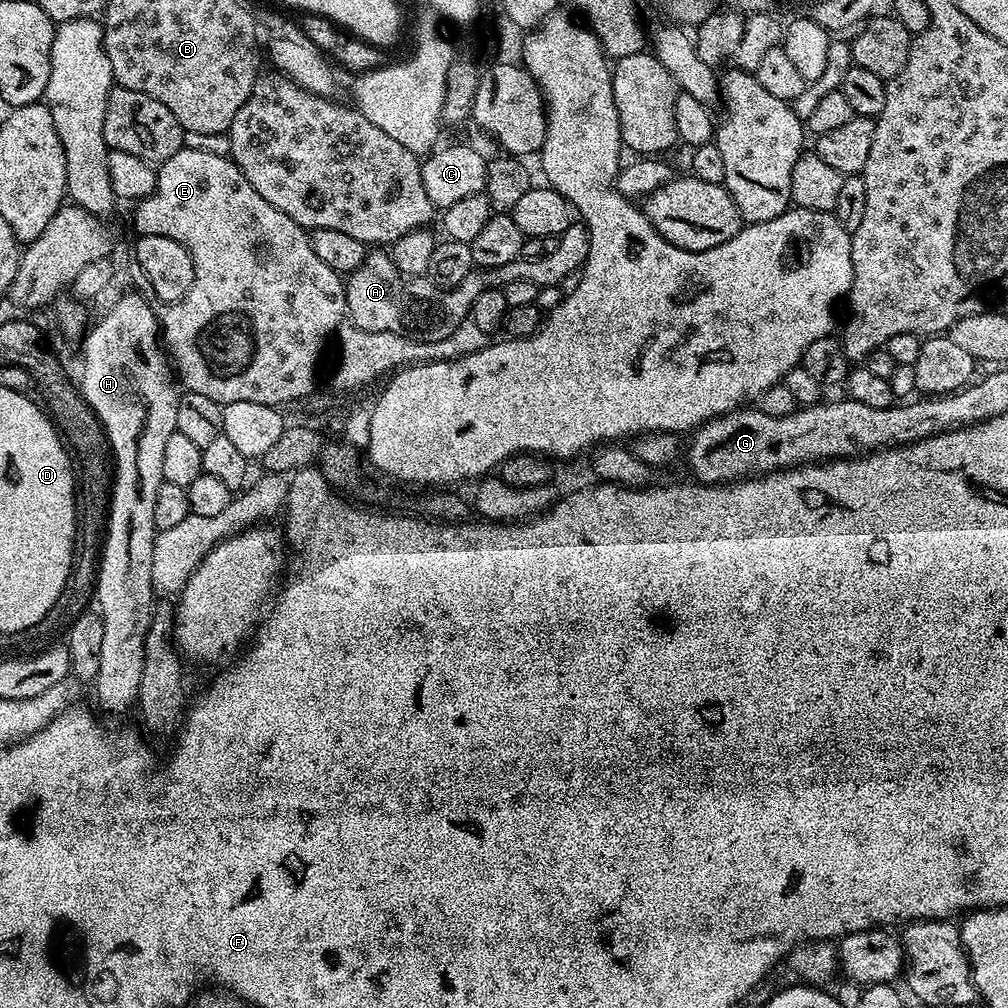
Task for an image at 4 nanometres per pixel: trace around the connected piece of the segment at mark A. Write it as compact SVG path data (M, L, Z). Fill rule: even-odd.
M384 250L367 253L358 270L347 273L344 293L348 303L347 319L364 331L393 332L409 340L434 343L445 339L469 319L474 298L489 287L485 273L474 270L457 288L437 288L431 280L421 276L411 278L400 272L391 255Z

